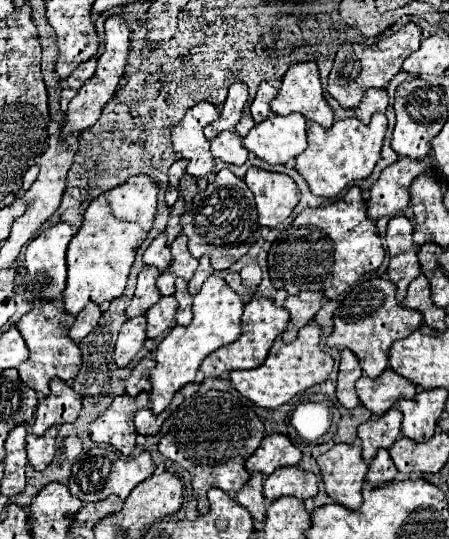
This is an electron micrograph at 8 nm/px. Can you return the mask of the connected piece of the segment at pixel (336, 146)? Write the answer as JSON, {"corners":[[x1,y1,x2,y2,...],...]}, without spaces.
{"corners":[[375,114,369,124,363,124,357,118,337,120,329,130,321,128,315,122,307,126,307,142,309,146,295,158,297,172,307,180,313,194,323,198,337,196,347,184,359,178,367,178,381,154,383,138,387,132,385,114]]}

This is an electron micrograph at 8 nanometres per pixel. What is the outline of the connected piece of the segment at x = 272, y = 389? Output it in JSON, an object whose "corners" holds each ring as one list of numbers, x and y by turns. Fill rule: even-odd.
{"corners":[[309,322,299,330,295,342,285,344,283,340,275,340,265,362,253,370,235,370,231,372,231,384,253,404,263,408,279,408,289,402,297,392,303,392,315,384,321,384,329,378,333,370,333,358,321,350,321,326]]}

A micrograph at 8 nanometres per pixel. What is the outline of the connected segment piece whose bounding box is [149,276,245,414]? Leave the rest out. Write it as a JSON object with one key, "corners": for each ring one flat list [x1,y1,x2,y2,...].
{"corners":[[209,276,205,280,199,294,193,298,193,322,189,326,175,326,155,350,157,366,149,374,153,384,151,410,155,414,161,414,171,404,171,398,179,388,183,388,189,382,195,382,197,370,205,356,239,338,243,306,245,306,243,298,221,276]]}

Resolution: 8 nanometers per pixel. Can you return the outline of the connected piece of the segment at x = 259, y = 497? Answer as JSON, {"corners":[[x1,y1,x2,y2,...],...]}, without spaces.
{"corners":[[253,474,251,480,233,496,245,506,257,522,265,520,265,496,263,496,263,474]]}

